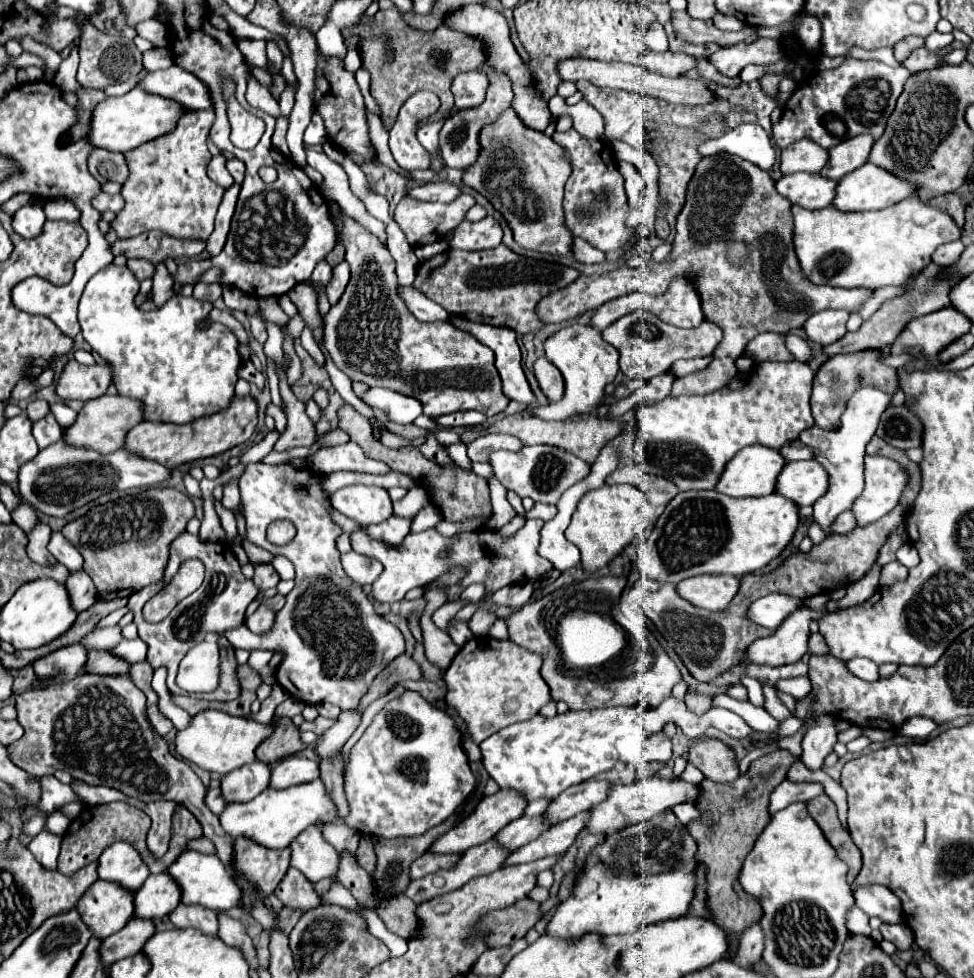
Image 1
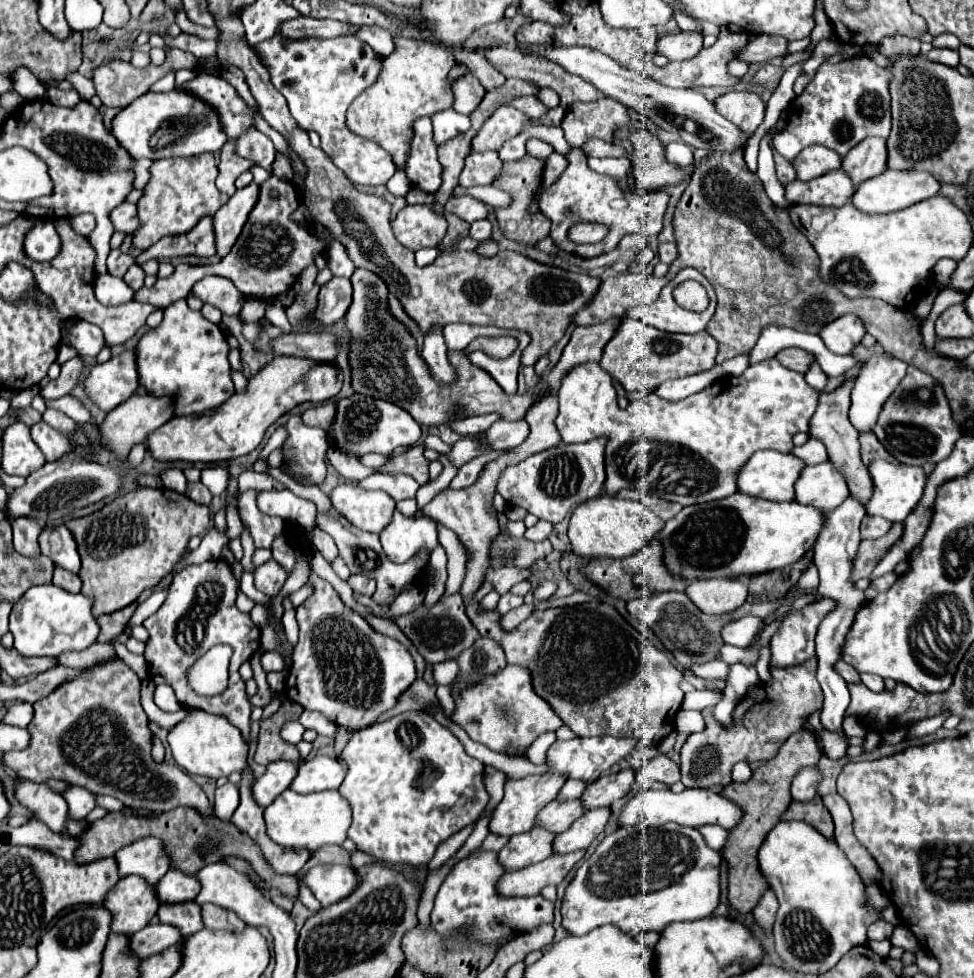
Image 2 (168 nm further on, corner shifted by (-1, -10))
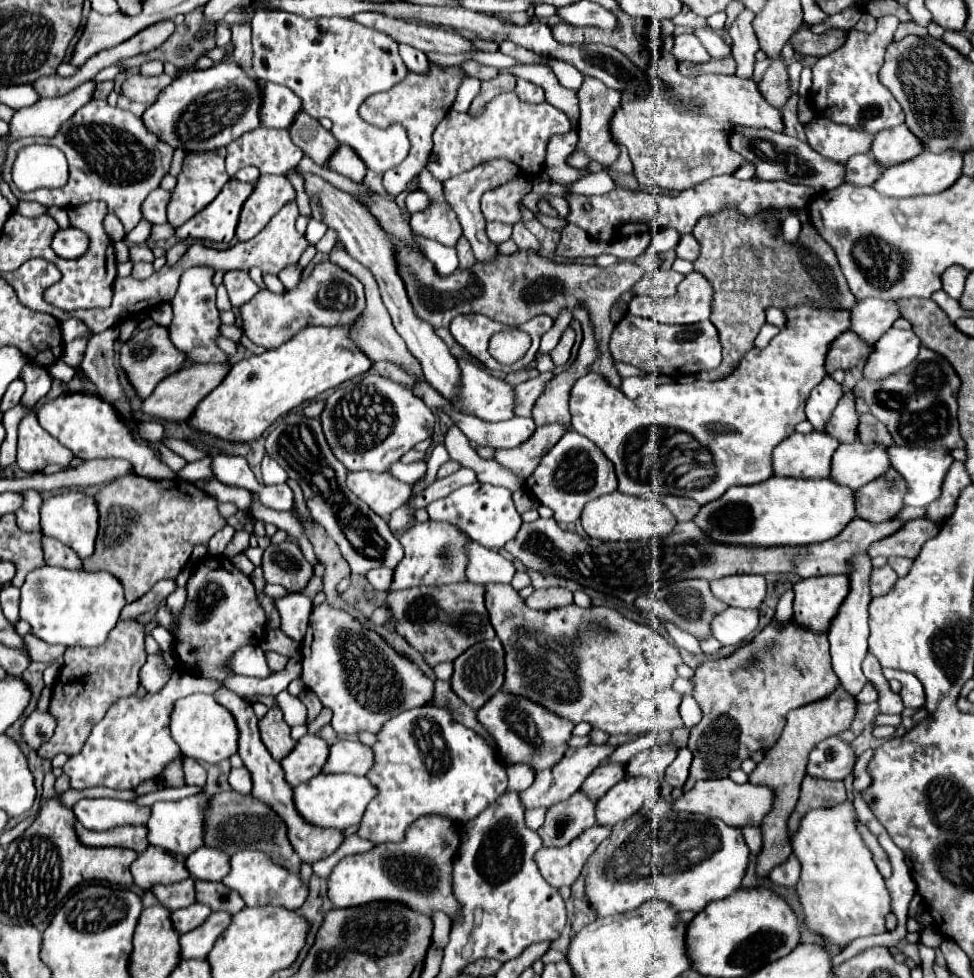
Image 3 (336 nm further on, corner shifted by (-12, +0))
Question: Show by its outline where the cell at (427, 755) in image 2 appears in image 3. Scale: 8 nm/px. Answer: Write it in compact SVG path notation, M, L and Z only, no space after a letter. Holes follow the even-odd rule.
M423 706L401 712L399 716L387 720L377 736L379 742L373 746L375 766L369 770L367 778L379 790L379 794L367 806L357 832L361 838L369 838L373 844L403 840L407 826L427 814L443 814L459 824L465 824L483 812L507 788L507 772L501 758L491 752L477 732L455 722L445 708Z

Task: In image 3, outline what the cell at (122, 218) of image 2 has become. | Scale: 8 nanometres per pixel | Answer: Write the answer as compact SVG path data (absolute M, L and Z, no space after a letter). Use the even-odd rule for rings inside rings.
M153 190L147 200L143 202L143 216L151 224L167 224L167 204L169 204L171 192L167 190Z

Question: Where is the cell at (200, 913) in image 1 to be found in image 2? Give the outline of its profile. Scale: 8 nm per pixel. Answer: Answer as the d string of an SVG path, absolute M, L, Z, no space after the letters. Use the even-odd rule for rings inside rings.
M196 902L162 904L158 908L158 918L162 924L170 924L170 926L178 928L182 936L190 936L204 928L202 908Z

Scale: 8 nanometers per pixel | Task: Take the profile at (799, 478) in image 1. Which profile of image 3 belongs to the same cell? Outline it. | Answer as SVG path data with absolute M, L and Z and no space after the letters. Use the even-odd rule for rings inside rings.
M841 444L833 456L831 480L853 490L883 476L891 468L887 446L883 444Z

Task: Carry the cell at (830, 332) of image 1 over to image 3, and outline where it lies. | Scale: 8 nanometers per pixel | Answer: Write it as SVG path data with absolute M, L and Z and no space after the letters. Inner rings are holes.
M865 298L857 302L851 310L851 330L859 334L865 342L873 344L899 318L901 312L895 302L885 302L881 298Z

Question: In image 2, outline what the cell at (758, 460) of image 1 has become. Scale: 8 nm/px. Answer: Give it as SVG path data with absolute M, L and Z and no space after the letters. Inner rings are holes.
M762 450L738 472L738 492L762 500L786 502L794 498L794 482L804 468L804 462L794 454Z

